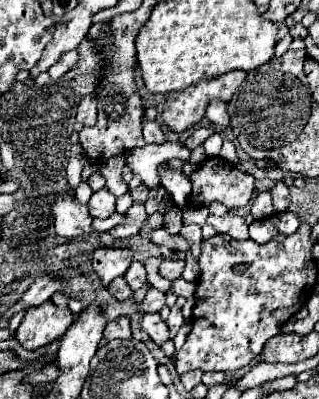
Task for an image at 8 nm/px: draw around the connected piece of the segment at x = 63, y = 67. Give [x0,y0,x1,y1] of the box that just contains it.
[49,49,79,79]

